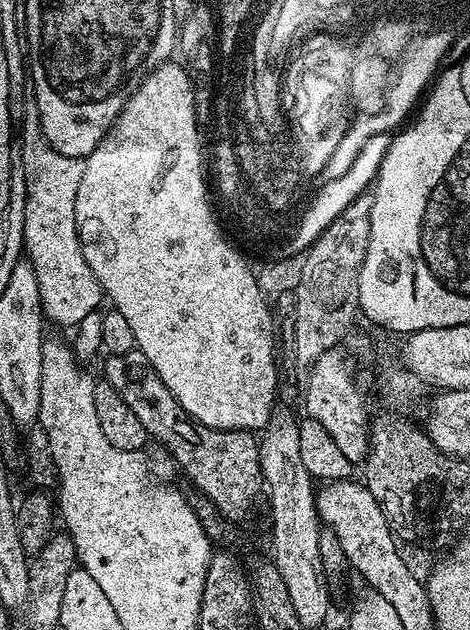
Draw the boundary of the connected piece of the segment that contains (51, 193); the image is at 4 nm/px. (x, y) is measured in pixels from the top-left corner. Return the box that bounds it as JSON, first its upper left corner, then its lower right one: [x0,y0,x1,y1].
[16,104,104,327]

